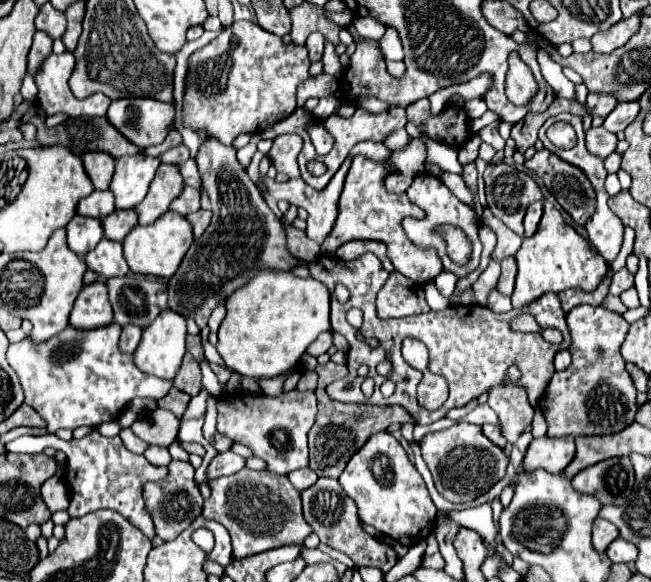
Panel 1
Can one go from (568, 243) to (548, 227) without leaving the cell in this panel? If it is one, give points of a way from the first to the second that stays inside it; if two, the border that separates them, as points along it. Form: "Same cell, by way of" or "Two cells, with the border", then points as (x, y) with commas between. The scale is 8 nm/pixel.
Same cell, by way of (558, 237)

